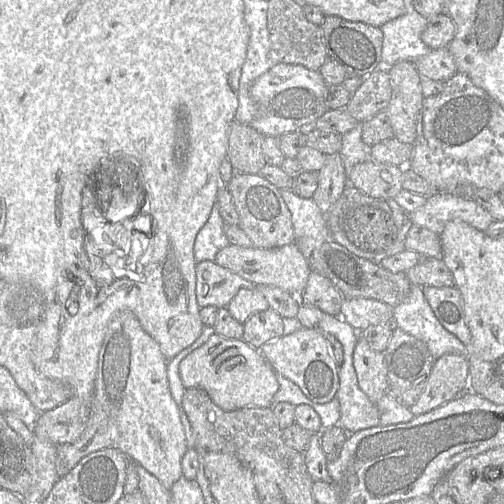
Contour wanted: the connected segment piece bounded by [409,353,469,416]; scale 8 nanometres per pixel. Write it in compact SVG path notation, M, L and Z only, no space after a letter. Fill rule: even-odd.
M444 354L435 360L424 390L409 409L414 416L427 413L464 394L468 387L468 358L461 354Z

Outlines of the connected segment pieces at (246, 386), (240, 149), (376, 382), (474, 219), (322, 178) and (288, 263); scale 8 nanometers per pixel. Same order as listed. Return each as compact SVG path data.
M217 333L182 359L179 376L186 389L203 389L224 411L248 406L272 407L272 398L279 387L274 369L257 349L243 339L230 339Z
M235 120L228 135L227 159L235 173L258 174L266 165L262 152L264 136L250 125Z
M360 333L353 351L353 366L360 389L375 404L389 390L385 356L372 349Z
M437 193L426 203L410 213L413 224L422 226L439 235L451 220L461 220L485 232L495 220L481 205L463 196Z
M340 153L326 155L325 163L318 171L318 188L312 198L324 215L341 197L347 184L348 178Z
M295 243L273 249L245 248L229 244L217 253L214 261L255 285L278 287L293 295L299 295L303 291L311 273L308 260Z

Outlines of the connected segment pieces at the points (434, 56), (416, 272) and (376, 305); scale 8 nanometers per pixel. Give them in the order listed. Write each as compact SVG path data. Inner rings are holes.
M448 47L431 49L415 63L421 77L433 80L447 81L457 72L454 57Z
M441 257L423 258L405 273L411 284L420 287L455 286L454 277Z
M345 298L341 305L339 316L358 332L368 328L370 325L386 322L392 322L392 325L396 327L393 308L375 299Z

